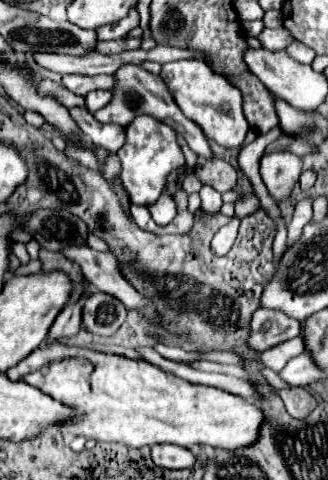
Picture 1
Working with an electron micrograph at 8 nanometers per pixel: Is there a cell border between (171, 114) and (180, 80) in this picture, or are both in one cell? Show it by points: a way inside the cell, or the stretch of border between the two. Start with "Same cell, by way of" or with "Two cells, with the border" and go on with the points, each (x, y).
Two cells, with the border (160, 75), (181, 112), (189, 120), (195, 122), (208, 138), (208, 141), (210, 141)

